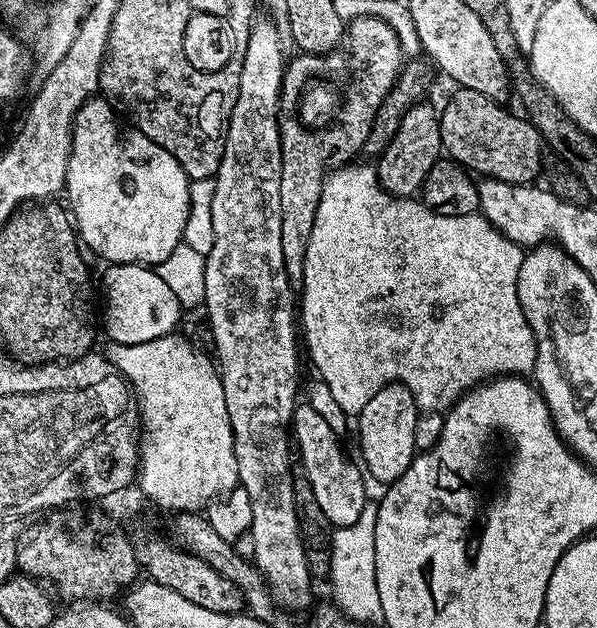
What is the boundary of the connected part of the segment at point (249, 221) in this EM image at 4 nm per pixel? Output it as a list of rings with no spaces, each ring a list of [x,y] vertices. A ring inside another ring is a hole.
[[[258,17],[249,30],[247,52],[243,55],[243,72],[239,72],[239,92],[229,113],[229,127],[227,140],[223,148],[223,160],[219,164],[215,175],[215,200],[211,200],[211,225],[215,228],[215,244],[211,244],[211,252],[205,257],[206,275],[204,287],[206,289],[203,310],[209,313],[209,326],[213,329],[213,346],[217,349],[215,362],[219,367],[221,383],[223,384],[223,400],[227,400],[227,416],[231,420],[233,433],[233,447],[237,457],[237,481],[251,496],[251,520],[253,521],[252,533],[255,536],[255,556],[259,572],[264,576],[265,583],[269,585],[269,592],[278,606],[296,612],[309,598],[309,582],[311,575],[307,556],[303,552],[303,540],[299,536],[299,520],[295,512],[295,496],[293,495],[293,466],[289,462],[289,446],[291,448],[290,423],[293,420],[293,410],[299,403],[297,397],[297,346],[299,350],[299,302],[295,297],[294,283],[289,281],[287,268],[283,264],[283,247],[281,226],[279,225],[279,176],[281,175],[281,137],[279,136],[279,120],[277,113],[281,107],[281,81],[285,75],[287,57],[281,51],[281,34],[268,22],[267,19]]]

